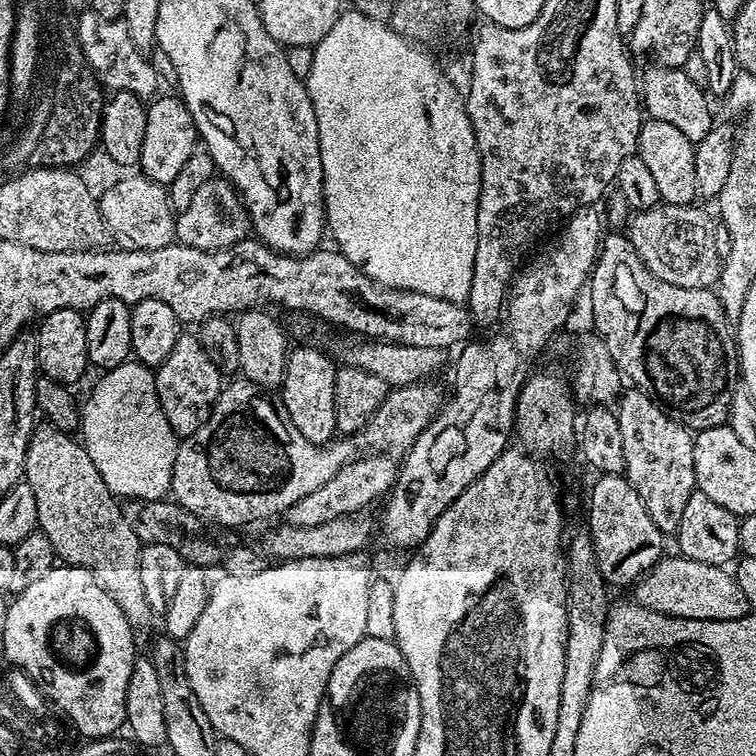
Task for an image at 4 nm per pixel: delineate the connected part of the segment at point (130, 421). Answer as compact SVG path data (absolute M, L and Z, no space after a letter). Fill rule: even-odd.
M139 362L119 364L105 371L104 376L92 388L88 401L82 404L82 443L94 466L102 474L102 482L117 498L130 500L162 500L169 495L172 487L172 467L178 447L178 437L166 422L156 396L156 378L151 368Z

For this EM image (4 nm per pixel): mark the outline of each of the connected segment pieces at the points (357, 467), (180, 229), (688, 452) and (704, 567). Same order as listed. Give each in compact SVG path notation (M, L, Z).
M364 454L351 460L326 486L318 486L314 494L306 494L306 498L298 498L294 506L290 506L286 513L287 523L294 526L322 526L322 522L333 520L339 516L355 516L363 513L367 504L372 504L376 499L387 497L398 475L397 461L392 458L381 458L376 454Z
M219 174L213 176L194 193L186 210L176 213L176 240L194 250L222 250L233 248L238 242L249 239L252 220L236 187Z
M639 390L631 391L632 392L625 391L623 395L619 397L618 405L620 404L620 408L617 407L615 409L616 417L620 423L620 429L622 430L622 450L624 451L623 475L630 482L630 486L634 486L638 498L642 498L642 506L646 506L646 514L650 514L650 518L654 518L654 526L658 526L658 530L665 534L675 534L678 530L678 526L682 522L682 514L686 511L686 501L689 500L692 492L697 491L696 479L694 478L694 446L692 445L694 436L693 433L685 428L679 420L665 412L664 409L652 399L652 397Z
M679 554L665 555L634 585L635 603L655 612L691 620L730 622L749 615L746 594L742 594L735 575L727 567L706 562L694 562Z

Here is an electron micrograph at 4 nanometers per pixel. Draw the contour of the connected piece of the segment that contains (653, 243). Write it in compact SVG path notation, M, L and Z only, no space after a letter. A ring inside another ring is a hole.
M658 203L650 209L637 211L627 221L626 235L632 243L632 249L640 255L640 261L648 267L658 278L670 282L674 286L686 286L687 288L712 288L720 280L722 267L722 253L718 250L716 233L717 221L708 212L696 208L692 204L666 204Z

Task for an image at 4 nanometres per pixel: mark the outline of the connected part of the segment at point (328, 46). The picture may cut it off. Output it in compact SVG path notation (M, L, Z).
M355 10L341 11L338 22L334 22L334 27L330 30L330 34L326 34L326 38L322 38L322 42L318 42L312 49L314 54L314 66L310 66L310 74L307 78L308 93L310 94L310 102L314 106L314 118L318 118L318 142L320 143L320 157L322 158L322 170L324 171L324 214L326 217L327 227L330 229L330 236L336 239L335 247L350 262L354 262L354 266L362 274L366 274L379 284L381 288L390 288L398 292L417 292L418 294L426 294L434 298L448 300L452 304L459 304L467 301L470 294L470 278L474 274L474 250L478 246L478 202L480 200L480 170L460 170L460 166L480 166L480 160L460 160L460 148L452 148L452 172L444 172L444 148L436 148L436 132L412 132L412 124L472 124L468 118L468 111L464 108L464 100L456 93L456 88L451 84L447 75L442 78L436 76L436 68L429 68L422 64L416 64L416 59L412 50L406 50L400 42L395 42L390 34L382 34L379 26L368 26L366 14L362 14Z

